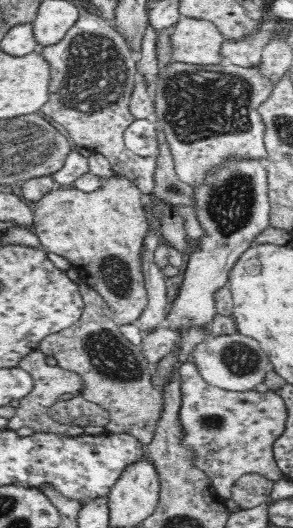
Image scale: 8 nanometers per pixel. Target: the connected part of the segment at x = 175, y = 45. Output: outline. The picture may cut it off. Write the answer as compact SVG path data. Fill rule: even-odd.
M182 17L170 33L170 54L173 61L192 65L225 63L220 47L225 38L210 21Z

